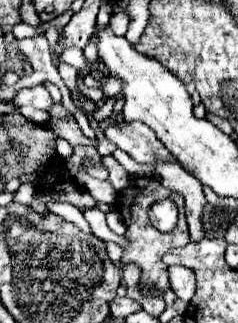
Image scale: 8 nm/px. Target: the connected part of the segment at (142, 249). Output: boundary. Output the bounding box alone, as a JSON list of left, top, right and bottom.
[114,175,188,297]

